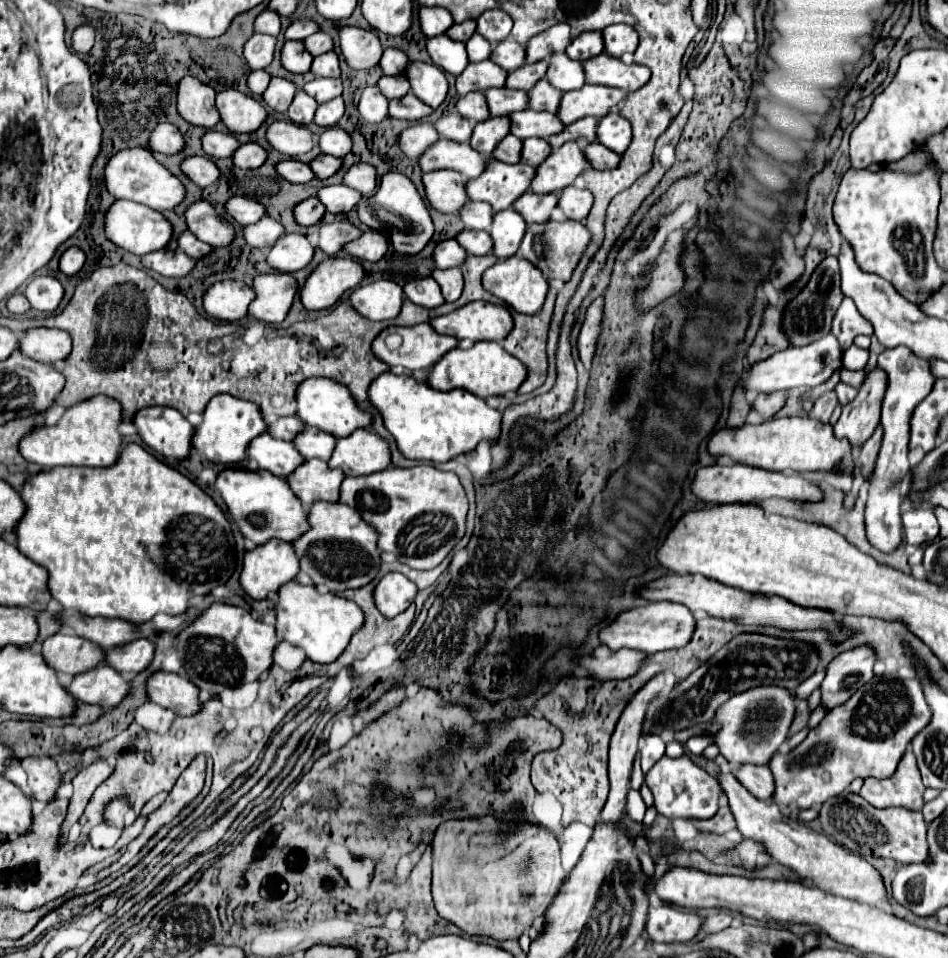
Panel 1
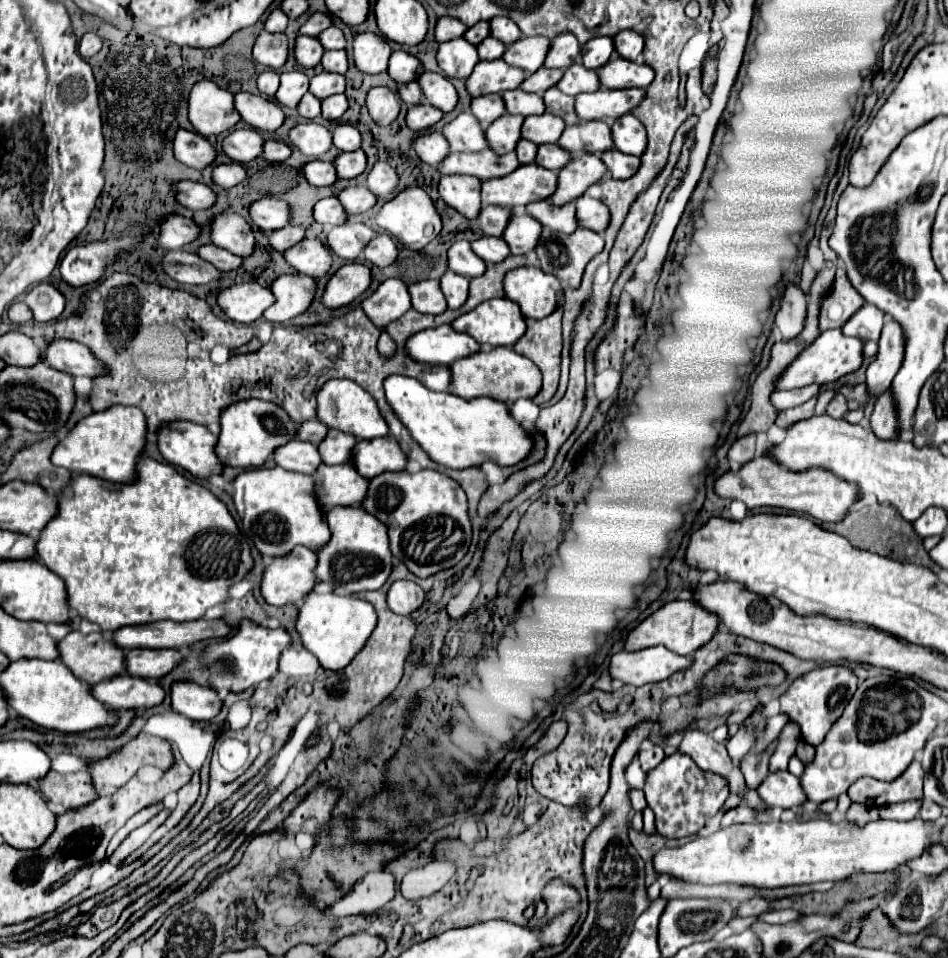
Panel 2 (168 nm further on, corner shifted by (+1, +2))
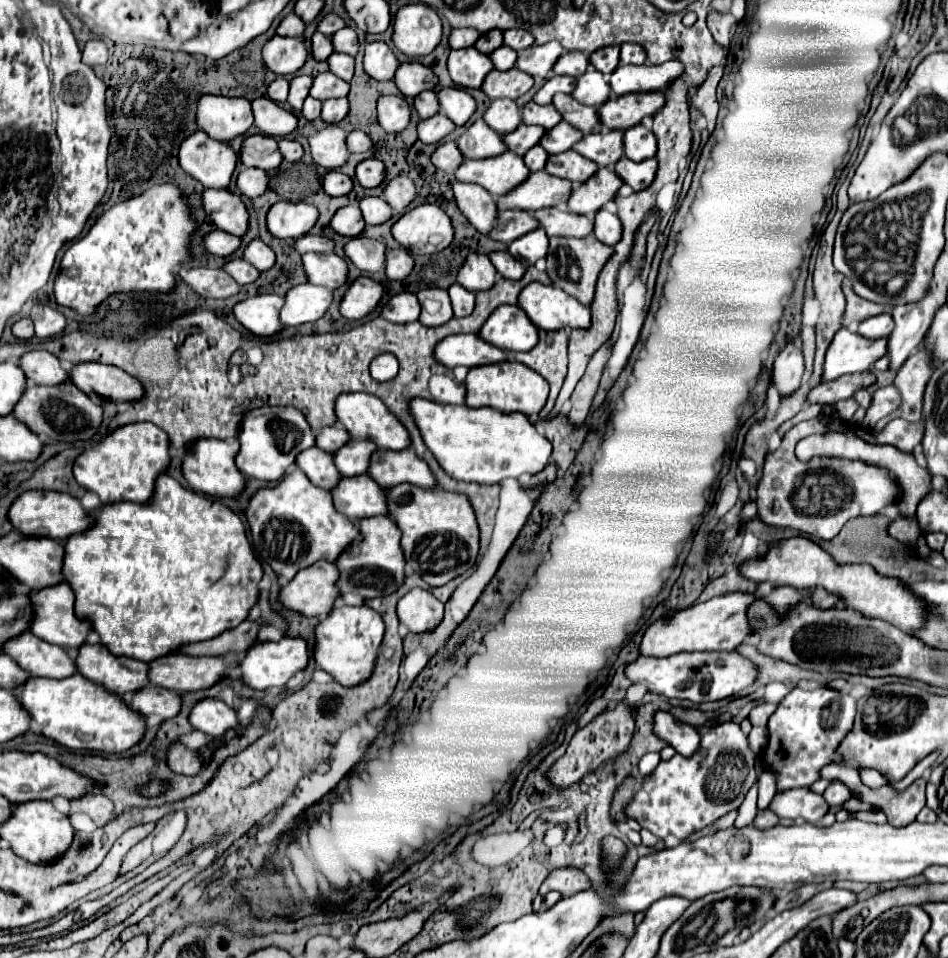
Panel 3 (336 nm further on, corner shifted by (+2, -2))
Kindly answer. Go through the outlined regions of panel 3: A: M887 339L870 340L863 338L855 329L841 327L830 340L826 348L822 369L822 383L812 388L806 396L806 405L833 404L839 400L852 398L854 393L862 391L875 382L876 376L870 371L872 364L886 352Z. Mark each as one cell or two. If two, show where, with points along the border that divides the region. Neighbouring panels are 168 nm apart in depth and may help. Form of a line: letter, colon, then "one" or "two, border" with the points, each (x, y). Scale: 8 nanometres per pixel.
A: two, border (869, 371), (865, 370), (857, 374), (842, 375), (837, 379), (822, 383)

